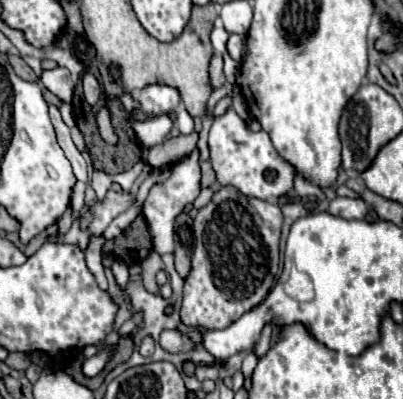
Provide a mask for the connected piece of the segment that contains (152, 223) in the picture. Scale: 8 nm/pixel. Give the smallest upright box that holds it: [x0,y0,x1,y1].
[142,151,200,255]

